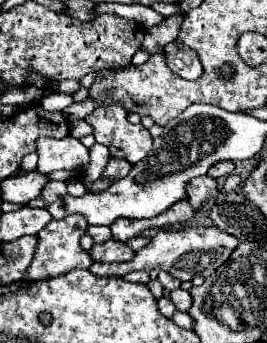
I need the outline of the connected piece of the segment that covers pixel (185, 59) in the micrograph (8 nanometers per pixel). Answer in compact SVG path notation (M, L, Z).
M178 41L168 43L164 47L164 57L166 57L166 65L170 67L170 71L180 75L182 79L198 79L202 75L198 53L188 45L182 45Z

